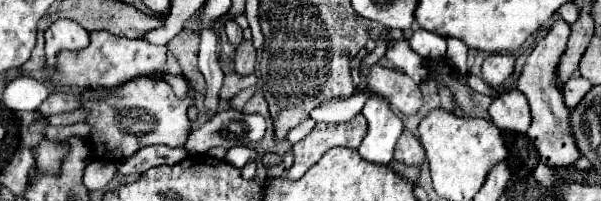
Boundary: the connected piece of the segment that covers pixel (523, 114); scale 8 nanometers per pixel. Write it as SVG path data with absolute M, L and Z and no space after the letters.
M510 90L498 98L488 108L490 120L500 130L512 130L526 134L530 126L530 108L526 102L526 96L520 90Z

